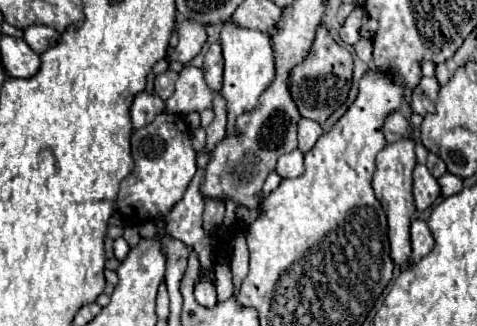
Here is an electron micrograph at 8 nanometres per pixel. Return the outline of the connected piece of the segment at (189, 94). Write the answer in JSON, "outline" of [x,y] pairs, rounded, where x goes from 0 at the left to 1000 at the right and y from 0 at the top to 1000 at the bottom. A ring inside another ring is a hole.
{"outline":[[[386,202],[361,301],[348,307],[348,337],[384,356],[398,344],[423,344],[432,331],[444,331],[444,301],[444,276],[428,245],[423,215],[407,202]]]}

